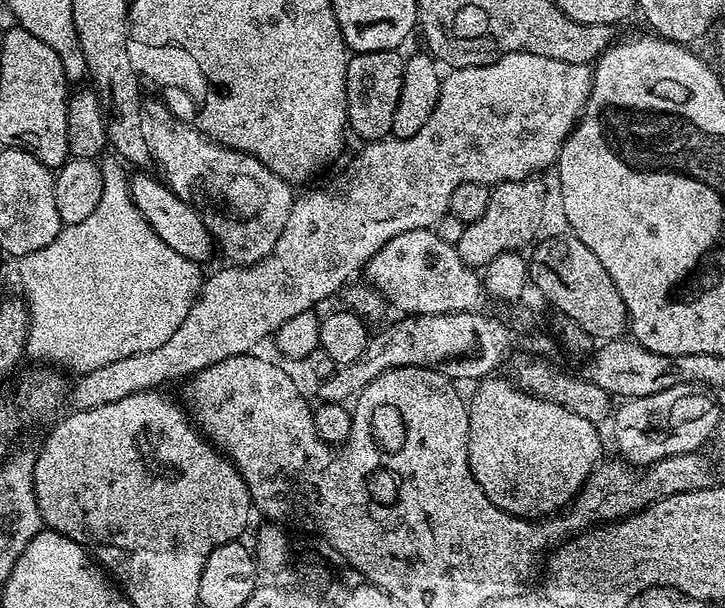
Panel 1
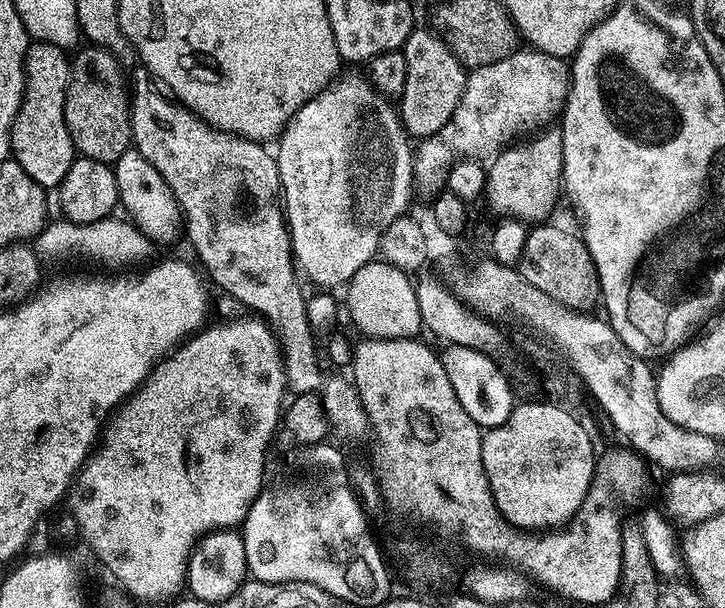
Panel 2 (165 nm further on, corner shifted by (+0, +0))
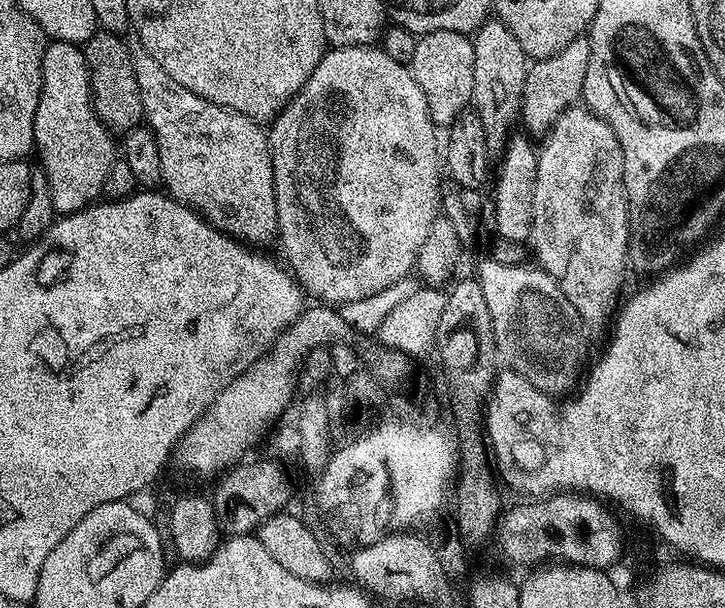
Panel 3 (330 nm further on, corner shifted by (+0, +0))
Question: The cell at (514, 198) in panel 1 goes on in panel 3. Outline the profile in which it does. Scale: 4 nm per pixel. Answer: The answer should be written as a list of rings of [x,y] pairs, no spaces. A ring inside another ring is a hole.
[[[583,35],[571,40],[565,48],[558,50],[558,54],[550,54],[529,67],[520,103],[520,120],[537,138],[547,134],[556,125],[556,119],[583,97],[589,58],[588,38]]]

